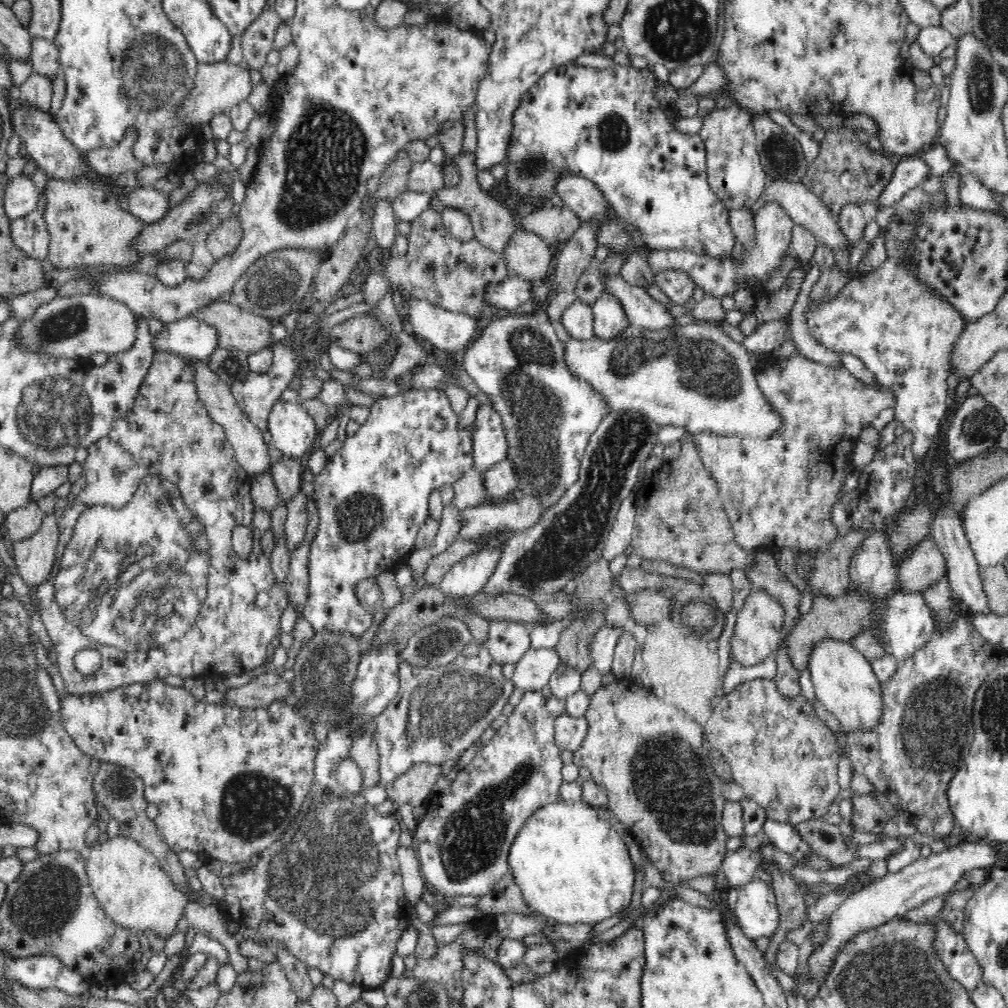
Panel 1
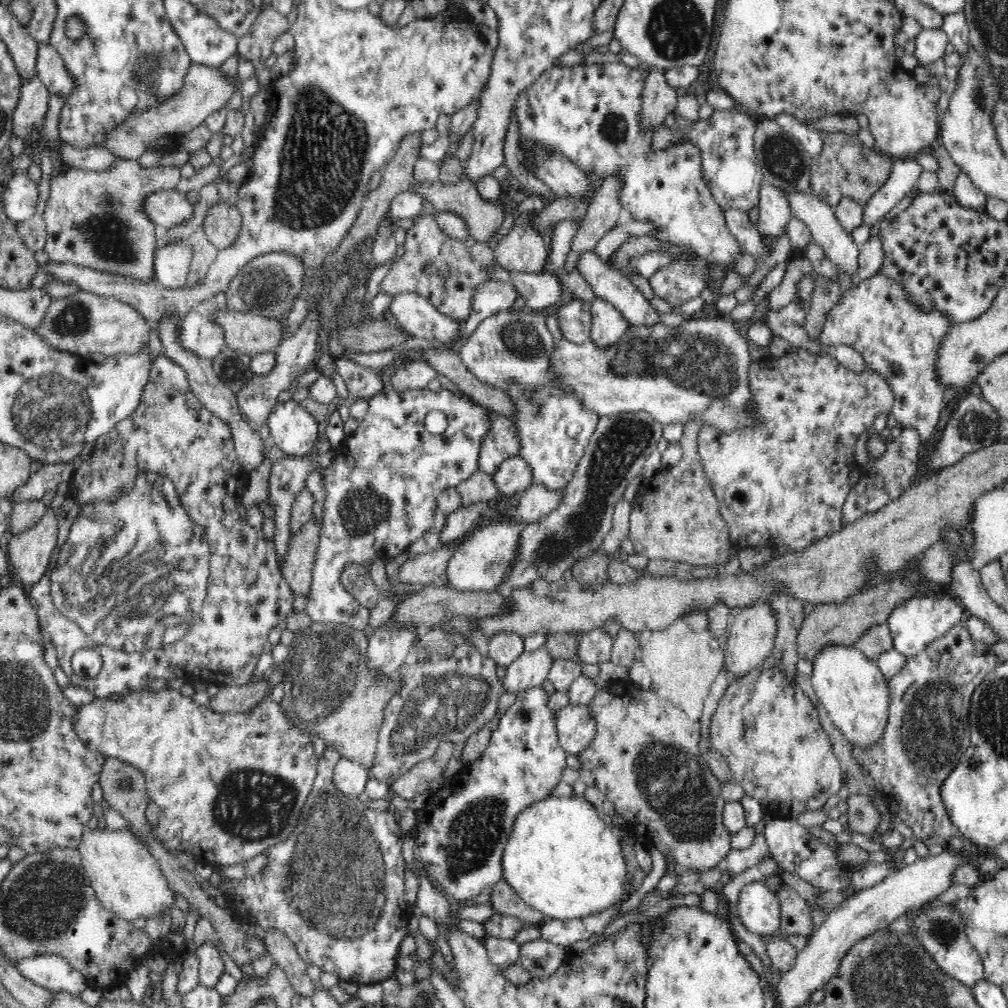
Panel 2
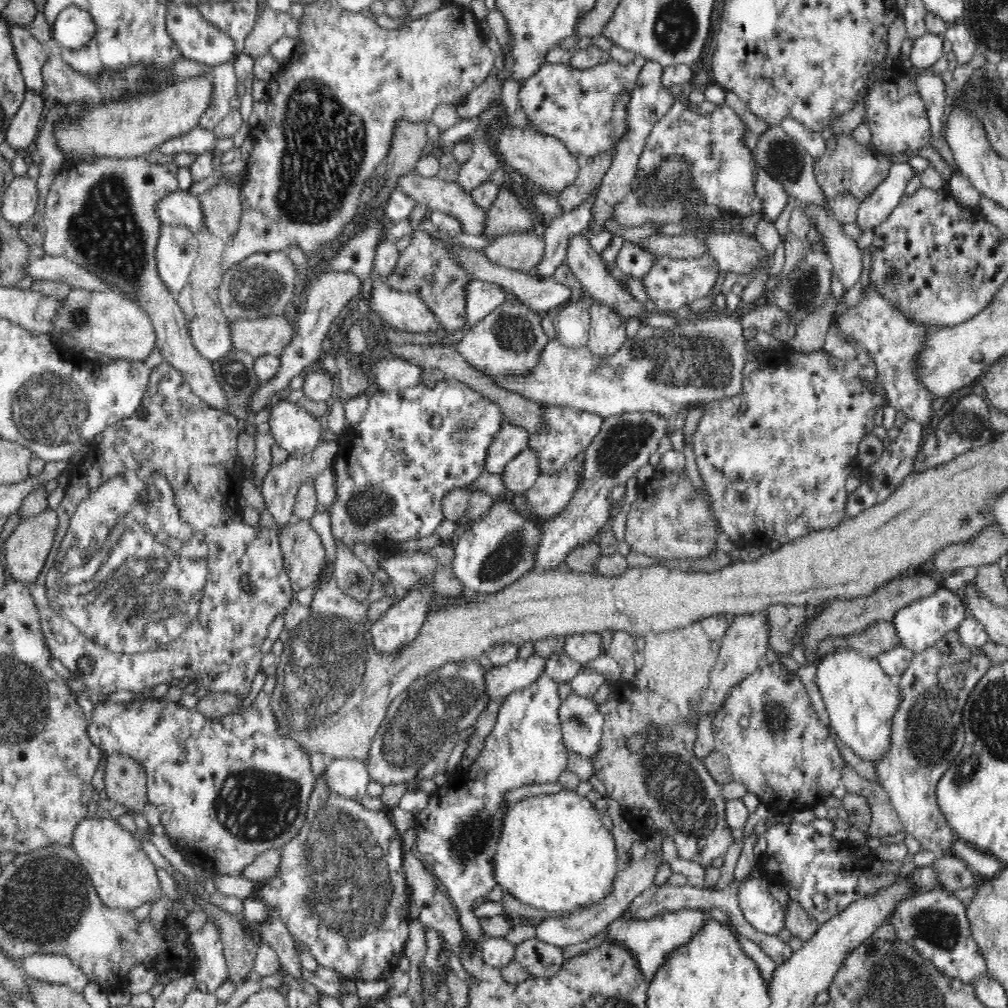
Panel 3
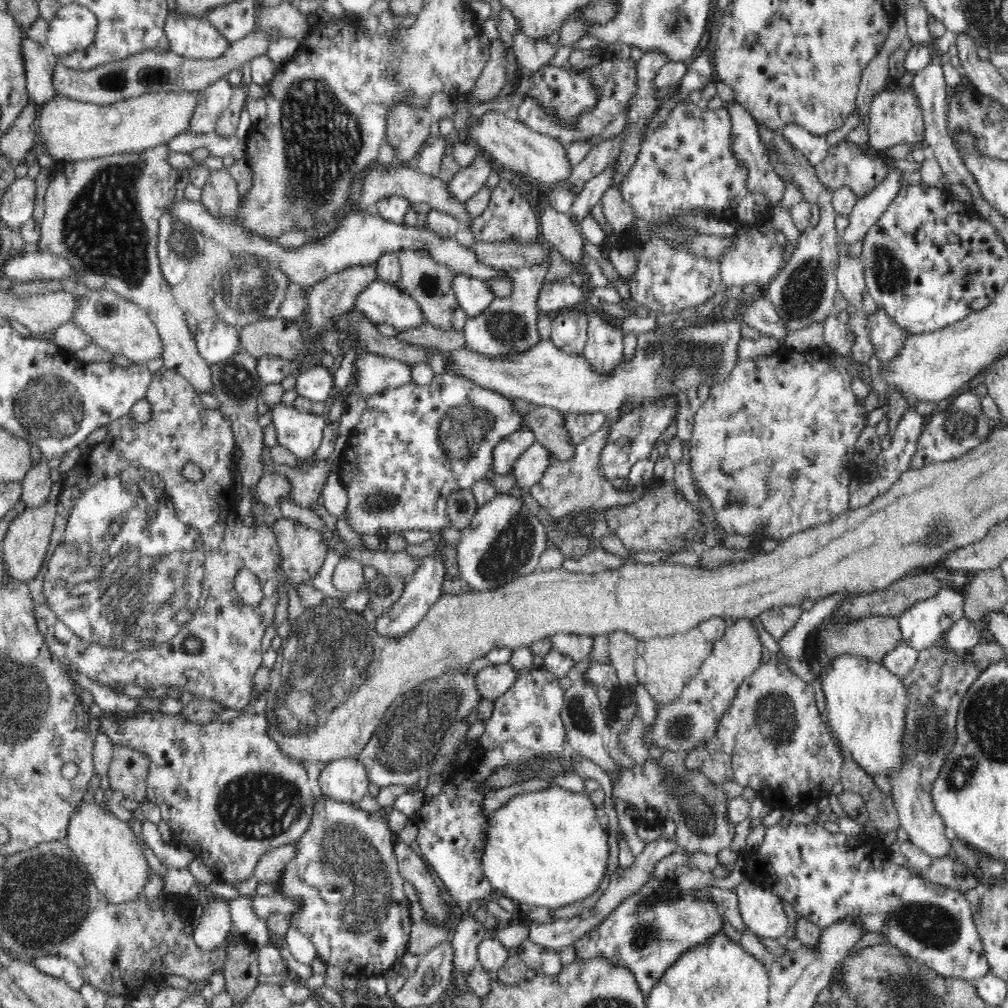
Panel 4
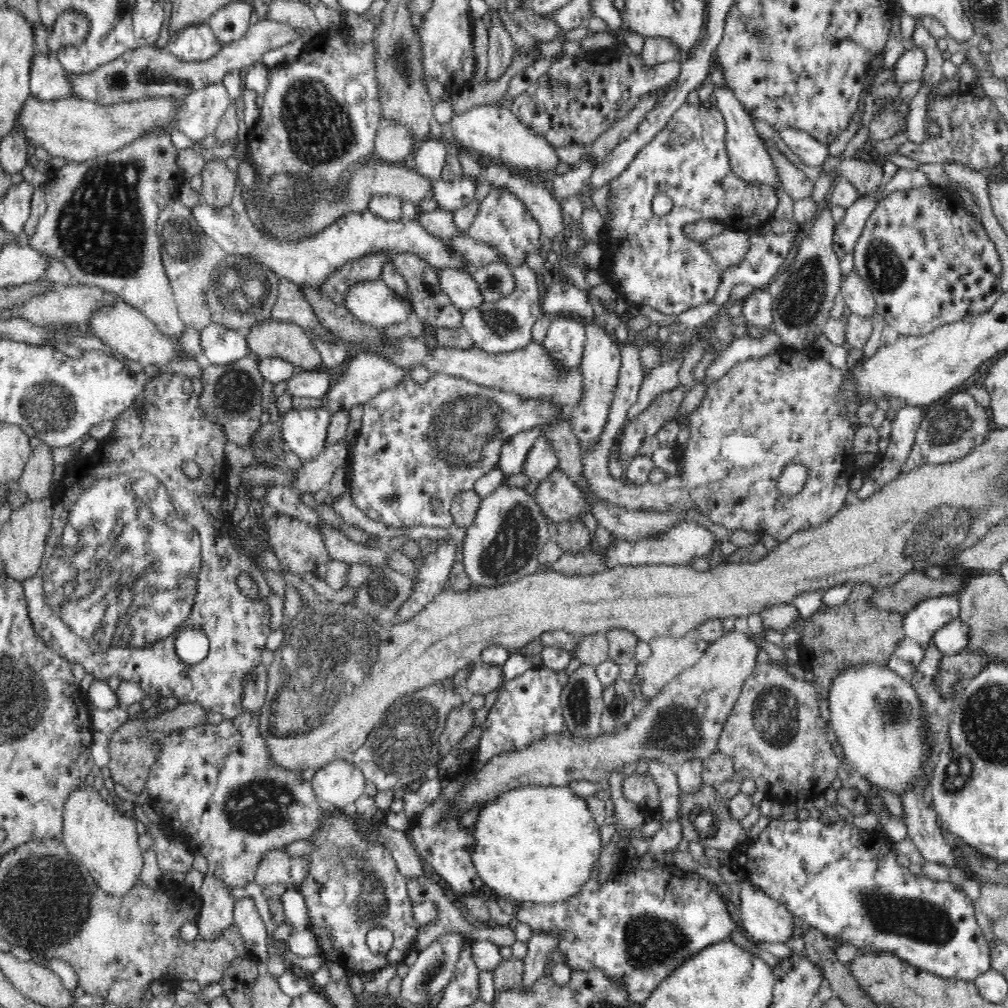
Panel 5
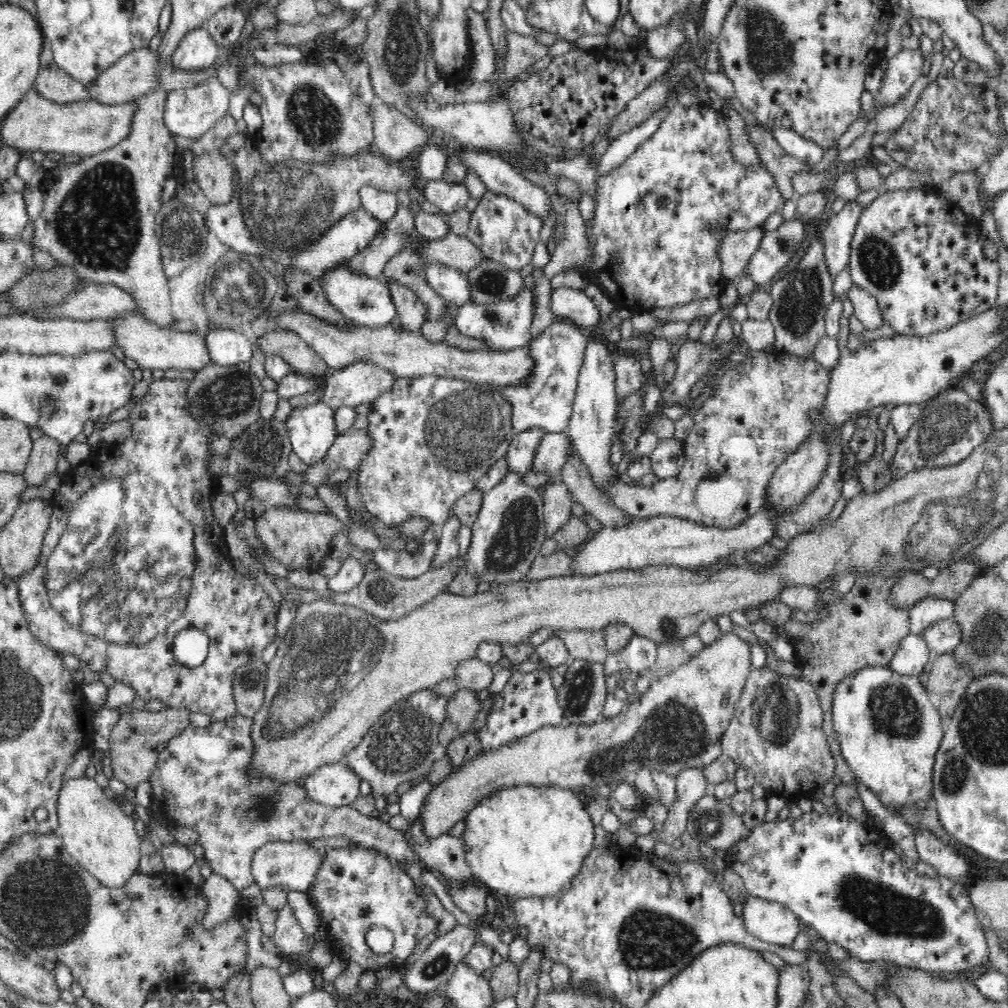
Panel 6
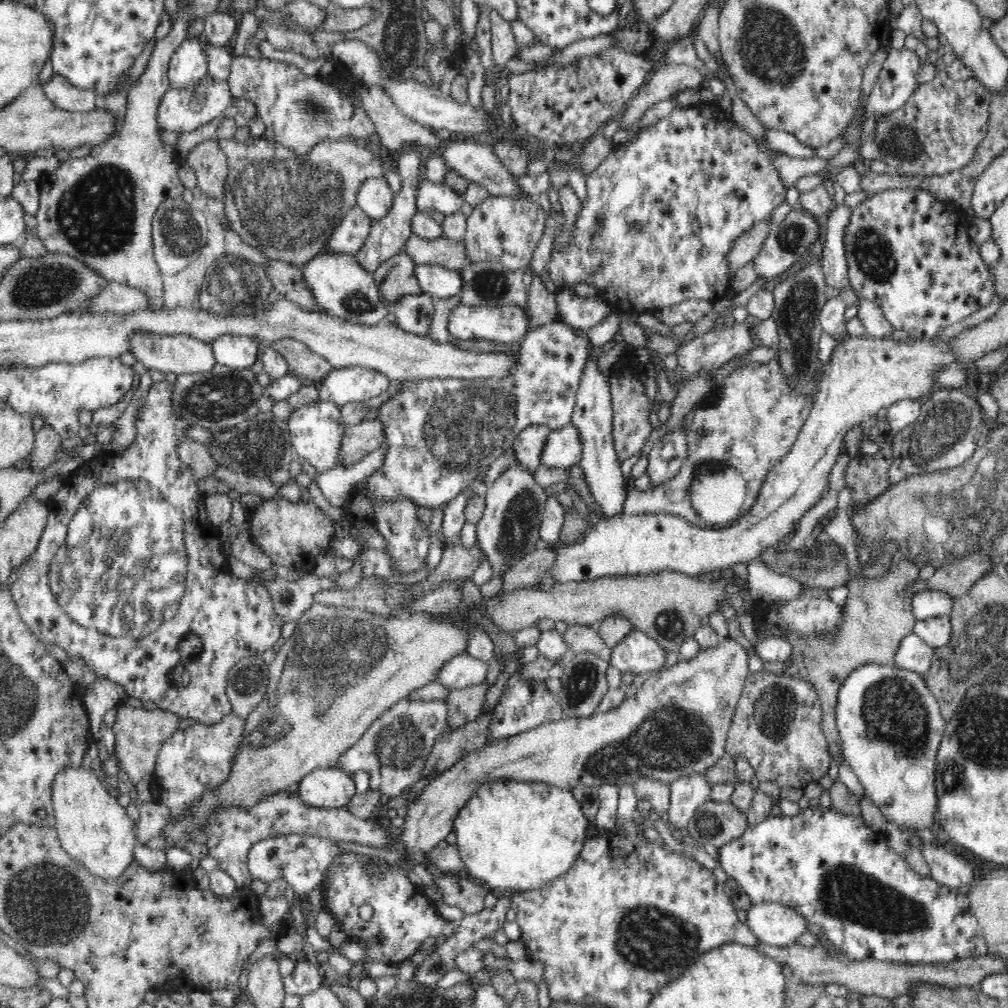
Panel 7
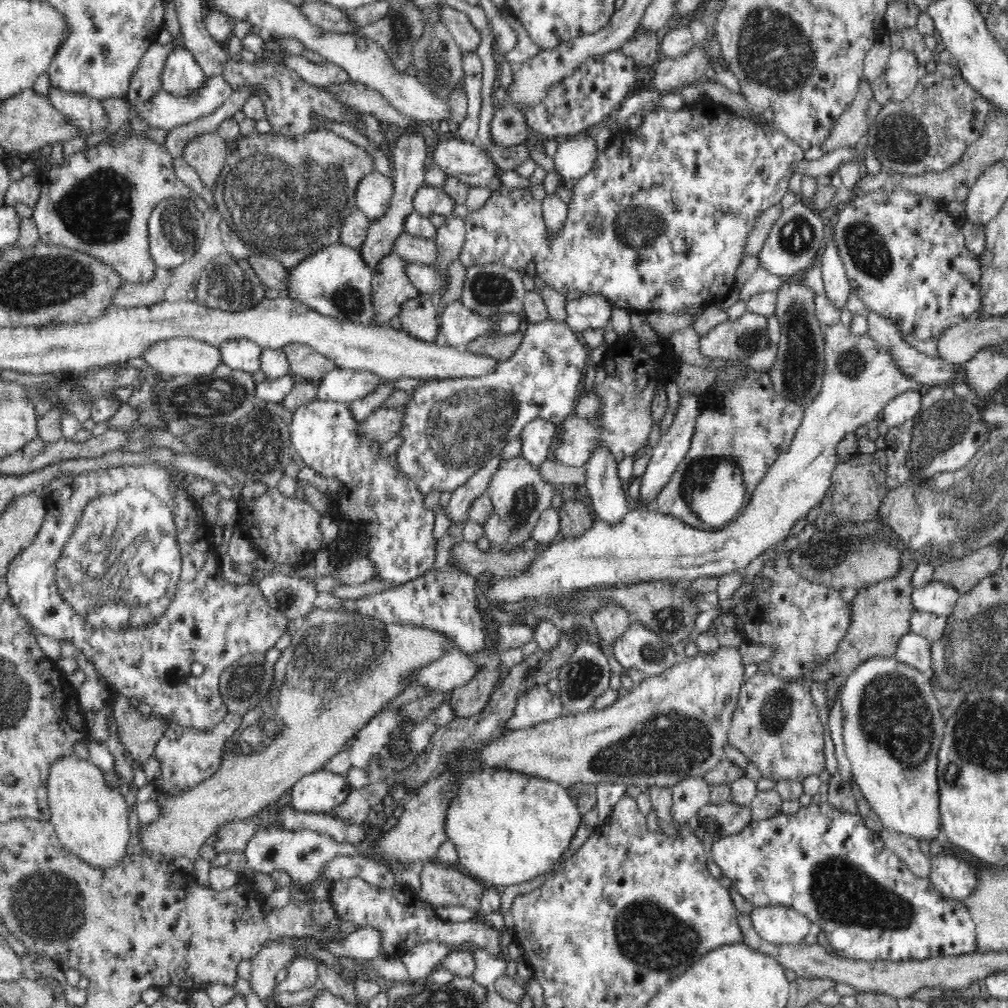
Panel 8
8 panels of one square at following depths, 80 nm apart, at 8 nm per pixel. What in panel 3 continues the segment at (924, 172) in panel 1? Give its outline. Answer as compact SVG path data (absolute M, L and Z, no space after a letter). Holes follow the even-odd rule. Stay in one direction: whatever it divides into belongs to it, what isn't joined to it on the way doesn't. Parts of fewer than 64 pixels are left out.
M895 158L888 176L869 194L860 200L856 212L856 223L862 231L874 228L896 208L908 182L916 175L915 171L902 158Z

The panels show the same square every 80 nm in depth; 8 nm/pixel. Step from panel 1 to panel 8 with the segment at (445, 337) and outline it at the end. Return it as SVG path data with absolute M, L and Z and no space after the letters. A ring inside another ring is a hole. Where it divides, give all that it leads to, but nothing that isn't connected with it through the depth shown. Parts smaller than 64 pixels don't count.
M333 243L316 251L294 267L286 268L290 273L288 288L277 290L280 298L289 298L308 310L351 323L368 325L376 309L372 305L371 268L364 262L363 255L355 247Z

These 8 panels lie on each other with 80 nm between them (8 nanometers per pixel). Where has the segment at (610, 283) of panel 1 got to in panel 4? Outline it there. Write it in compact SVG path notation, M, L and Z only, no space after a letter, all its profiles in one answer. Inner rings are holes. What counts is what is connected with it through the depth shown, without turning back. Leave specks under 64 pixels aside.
M540 202L539 222L542 222L540 233L548 245L553 245L567 260L567 262L578 262L580 258L584 258L584 240L582 233L578 230L579 227L575 226L569 216L558 210L554 210L553 206L548 204L542 206Z

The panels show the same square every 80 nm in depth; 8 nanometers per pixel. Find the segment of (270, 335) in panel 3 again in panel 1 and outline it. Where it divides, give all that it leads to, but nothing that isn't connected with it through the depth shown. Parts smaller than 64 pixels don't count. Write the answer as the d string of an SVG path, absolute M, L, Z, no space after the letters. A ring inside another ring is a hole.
M217 299L192 313L218 330L218 346L238 349L247 354L258 353L270 344L270 320Z

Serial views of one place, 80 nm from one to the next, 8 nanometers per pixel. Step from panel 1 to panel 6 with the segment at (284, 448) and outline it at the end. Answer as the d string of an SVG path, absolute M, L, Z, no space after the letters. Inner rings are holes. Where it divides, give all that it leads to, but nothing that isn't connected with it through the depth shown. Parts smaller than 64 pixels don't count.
M323 401L297 407L286 419L285 426L293 452L308 465L322 461L338 436L335 410Z

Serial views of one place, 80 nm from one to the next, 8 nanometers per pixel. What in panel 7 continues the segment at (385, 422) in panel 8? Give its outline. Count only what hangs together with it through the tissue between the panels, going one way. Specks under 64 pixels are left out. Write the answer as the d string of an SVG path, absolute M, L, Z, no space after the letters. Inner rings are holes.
M377 418L348 427L347 436L343 440L344 461L348 466L360 462L366 454L380 448L384 438L386 435L384 435L382 423Z

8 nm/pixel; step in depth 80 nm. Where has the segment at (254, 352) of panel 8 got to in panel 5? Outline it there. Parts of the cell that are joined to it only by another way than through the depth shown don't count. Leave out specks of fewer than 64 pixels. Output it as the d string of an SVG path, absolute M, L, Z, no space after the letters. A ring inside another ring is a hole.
M211 322L200 335L203 354L212 365L224 365L251 355L247 338L238 329Z

